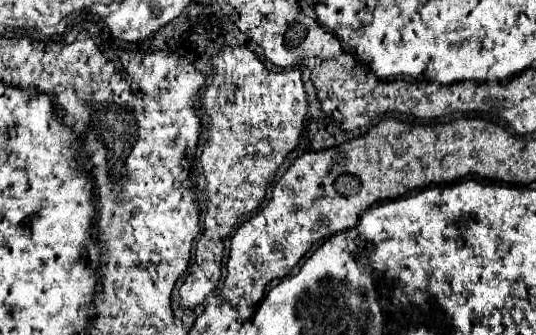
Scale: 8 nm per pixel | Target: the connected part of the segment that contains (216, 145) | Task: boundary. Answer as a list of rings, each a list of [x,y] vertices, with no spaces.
[[[223,46],[221,52],[211,58],[213,80],[209,88],[205,88],[201,96],[201,112],[209,116],[209,138],[201,150],[199,162],[203,166],[205,182],[207,182],[207,210],[203,214],[203,234],[197,242],[195,262],[191,266],[189,276],[185,278],[179,290],[179,304],[183,308],[195,308],[201,304],[215,288],[221,278],[221,260],[225,250],[225,238],[231,234],[235,222],[243,216],[259,208],[265,198],[267,186],[273,182],[277,168],[285,160],[285,156],[297,148],[299,136],[303,132],[305,114],[309,108],[305,84],[301,80],[299,68],[271,72],[249,46]]]

